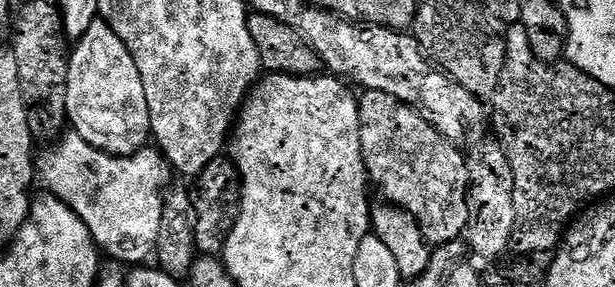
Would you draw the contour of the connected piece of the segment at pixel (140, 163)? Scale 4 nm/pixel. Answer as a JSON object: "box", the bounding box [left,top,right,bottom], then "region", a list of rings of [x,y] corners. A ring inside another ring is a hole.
{"box":[38,131,170,266],"region":[[[73,131],[61,135],[56,143],[60,144],[54,145],[38,160],[38,176],[48,183],[47,191],[66,206],[70,206],[70,210],[74,210],[82,218],[82,222],[96,239],[97,248],[105,257],[125,266],[143,265],[147,261],[144,259],[153,255],[160,237],[166,189],[169,187],[170,165],[164,159],[163,152],[159,147],[145,146],[133,156],[111,156],[108,152],[90,146]]]}

